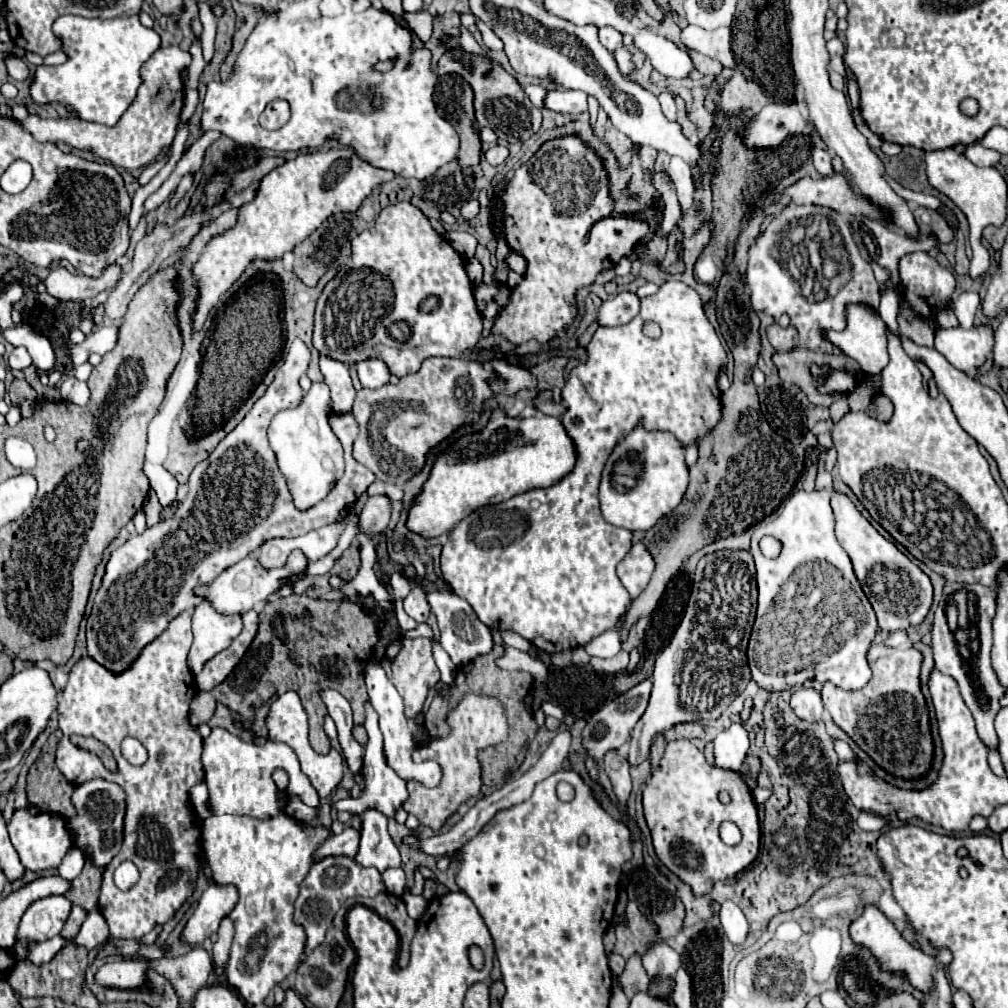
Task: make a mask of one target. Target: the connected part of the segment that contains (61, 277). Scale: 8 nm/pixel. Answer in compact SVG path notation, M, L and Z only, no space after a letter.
M113 264L109 266L103 276L99 278L91 278L91 276L83 276L83 274L71 274L65 268L55 268L49 272L49 276L43 280L45 292L49 296L55 296L59 300L83 302L87 298L97 296L99 292L113 288L119 280L121 274L121 266Z

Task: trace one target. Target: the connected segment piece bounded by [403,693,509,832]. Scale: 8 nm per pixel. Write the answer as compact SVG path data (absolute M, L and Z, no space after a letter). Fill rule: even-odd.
M466 694L458 706L449 712L450 733L445 740L431 740L429 746L417 748L413 758L419 760L435 760L439 762L443 770L441 784L437 788L425 788L419 786L419 782L407 782L409 800L403 804L403 808L413 814L423 826L431 828L433 832L439 832L439 828L445 824L449 816L457 812L457 808L467 802L473 796L479 796L481 792L481 770L477 762L477 752L487 746L495 746L507 740L507 714L501 700L493 696ZM465 713L465 715L456 715ZM463 719L463 720L459 720Z

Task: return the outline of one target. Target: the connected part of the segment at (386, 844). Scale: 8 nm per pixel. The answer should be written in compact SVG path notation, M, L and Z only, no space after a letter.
M367 809L363 814L361 842L355 854L359 866L373 866L379 872L387 868L397 868L401 864L399 848L389 836L387 818L375 809Z

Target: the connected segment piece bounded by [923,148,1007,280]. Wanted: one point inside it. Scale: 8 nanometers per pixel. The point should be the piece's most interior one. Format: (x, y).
(981, 193)

